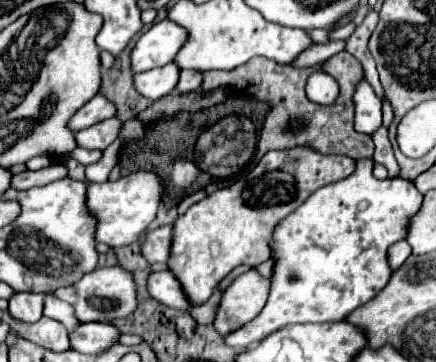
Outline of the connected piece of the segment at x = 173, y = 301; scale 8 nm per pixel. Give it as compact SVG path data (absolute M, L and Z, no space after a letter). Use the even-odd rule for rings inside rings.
M158 271L158 273L152 273L150 275L150 281L148 281L148 289L150 289L150 295L168 305L168 307L174 307L174 309L182 309L182 311L190 311L194 305L190 303L186 291L182 289L178 277L172 273L172 271Z

